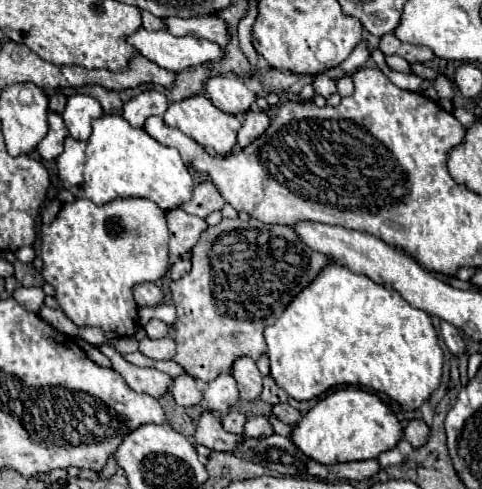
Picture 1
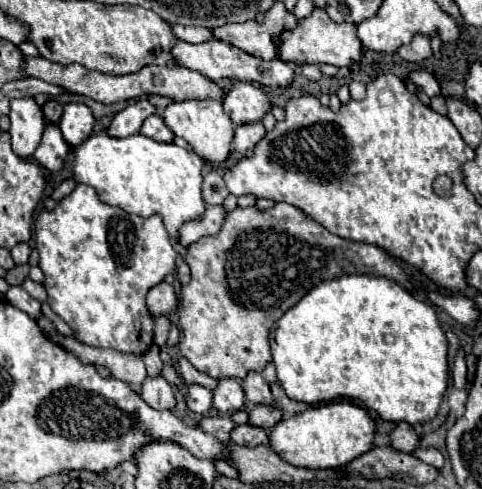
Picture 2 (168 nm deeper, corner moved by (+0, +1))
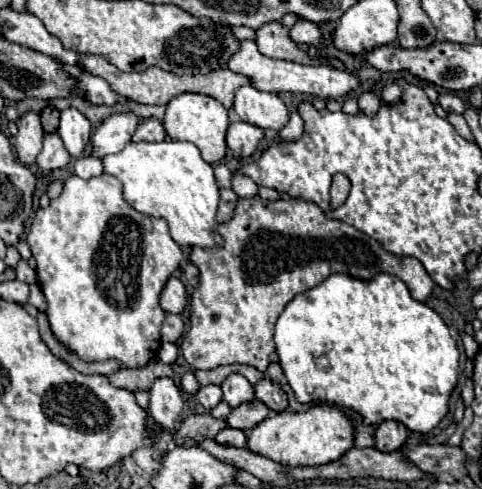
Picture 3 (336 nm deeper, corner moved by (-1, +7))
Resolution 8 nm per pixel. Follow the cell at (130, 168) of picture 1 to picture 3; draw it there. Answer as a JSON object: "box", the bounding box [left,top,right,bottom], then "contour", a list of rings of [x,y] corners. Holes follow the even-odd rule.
{"box":[102,142,222,248],"contour":[[[130,142],[122,152],[104,156],[102,164],[106,174],[112,174],[122,182],[124,200],[134,210],[168,222],[176,244],[200,248],[214,248],[222,244],[222,236],[216,232],[220,188],[212,166],[202,160],[200,150],[192,142]]]}

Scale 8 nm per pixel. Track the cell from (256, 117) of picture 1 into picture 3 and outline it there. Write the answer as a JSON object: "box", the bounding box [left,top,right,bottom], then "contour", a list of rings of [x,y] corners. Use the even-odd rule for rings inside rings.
{"box":[226,120,264,158],"contour":[[[238,120],[238,122],[232,122],[228,126],[226,144],[236,158],[248,158],[256,152],[262,136],[264,136],[264,132],[260,128],[252,126],[252,124],[244,124],[242,120]]]}

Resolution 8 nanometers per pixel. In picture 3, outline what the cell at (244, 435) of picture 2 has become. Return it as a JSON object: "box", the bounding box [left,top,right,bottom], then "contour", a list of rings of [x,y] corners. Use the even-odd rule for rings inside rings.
{"box":[214,428,246,448],"contour":[[[234,428],[220,430],[214,440],[218,444],[228,444],[228,446],[234,446],[234,448],[244,448],[246,446],[246,434],[242,430],[234,430]]]}

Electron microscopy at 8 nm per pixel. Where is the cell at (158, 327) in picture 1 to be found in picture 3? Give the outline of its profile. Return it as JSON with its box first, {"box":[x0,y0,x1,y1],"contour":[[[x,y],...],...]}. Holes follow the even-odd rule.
{"box":[162,314,184,342],"contour":[[[166,314],[166,320],[162,324],[162,340],[164,342],[178,342],[184,332],[184,322],[178,314]]]}

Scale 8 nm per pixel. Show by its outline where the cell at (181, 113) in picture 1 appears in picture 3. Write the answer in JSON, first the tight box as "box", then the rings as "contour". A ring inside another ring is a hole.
{"box":[164,94,230,164],"contour":[[[180,94],[172,98],[166,106],[166,116],[164,116],[164,130],[172,140],[188,140],[196,144],[200,150],[202,158],[208,164],[216,164],[226,156],[226,130],[230,124],[228,110],[214,98],[204,96],[204,94]]]}

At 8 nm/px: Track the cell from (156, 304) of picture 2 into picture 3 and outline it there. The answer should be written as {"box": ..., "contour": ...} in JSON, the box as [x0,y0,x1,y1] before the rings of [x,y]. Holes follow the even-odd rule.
{"box":[160,278,186,314],"contour":[[[170,278],[162,290],[160,306],[164,312],[180,314],[186,308],[186,288],[178,278]]]}

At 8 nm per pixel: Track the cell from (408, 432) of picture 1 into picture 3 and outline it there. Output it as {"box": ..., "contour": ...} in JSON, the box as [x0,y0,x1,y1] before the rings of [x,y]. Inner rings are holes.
{"box":[374,420,408,452],"contour":[[[394,420],[382,422],[376,426],[376,434],[374,434],[376,444],[374,446],[380,452],[396,452],[406,442],[406,434],[408,434],[408,430],[404,424],[394,422]]]}

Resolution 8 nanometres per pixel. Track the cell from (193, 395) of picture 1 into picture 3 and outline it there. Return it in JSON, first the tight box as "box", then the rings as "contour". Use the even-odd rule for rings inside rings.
{"box":[196,384,222,410],"contour":[[[214,384],[202,386],[196,396],[198,396],[200,404],[202,404],[206,410],[212,410],[212,408],[222,400],[222,388],[220,388],[220,386],[214,386]]]}

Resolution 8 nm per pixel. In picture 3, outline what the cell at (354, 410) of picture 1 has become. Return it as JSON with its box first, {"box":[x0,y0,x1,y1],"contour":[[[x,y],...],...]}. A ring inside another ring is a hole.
{"box":[246,404,354,466],"contour":[[[318,404],[306,412],[296,412],[296,414],[290,412],[272,414],[248,432],[248,444],[246,444],[248,450],[284,466],[328,464],[338,460],[352,446],[354,446],[352,422],[336,406],[328,406],[328,404]]]}

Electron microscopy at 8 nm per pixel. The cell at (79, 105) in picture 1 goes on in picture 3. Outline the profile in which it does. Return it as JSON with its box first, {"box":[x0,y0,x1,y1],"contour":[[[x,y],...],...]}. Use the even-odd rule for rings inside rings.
{"box":[58,108,92,158],"contour":[[[68,108],[60,114],[58,134],[60,134],[66,150],[70,152],[70,156],[74,156],[74,158],[80,156],[86,142],[90,140],[90,132],[92,132],[92,126],[90,126],[88,118],[84,114],[80,114],[76,108]]]}

